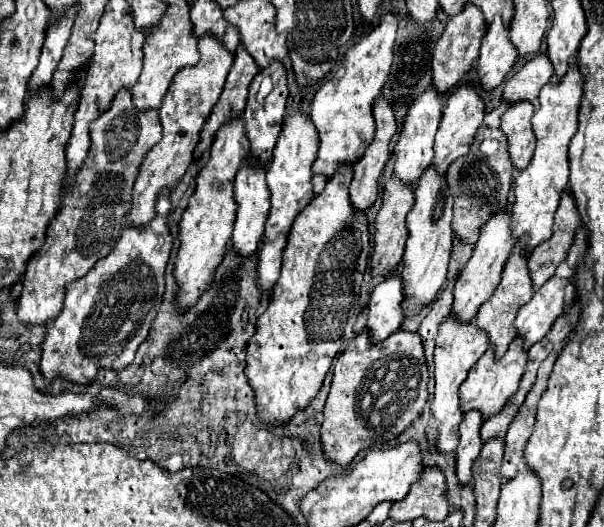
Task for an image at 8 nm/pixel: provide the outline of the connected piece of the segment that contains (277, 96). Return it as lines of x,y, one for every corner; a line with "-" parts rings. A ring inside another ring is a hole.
272,61
266,69
260,69
260,73
254,77
254,81
250,83
250,93
248,93
248,103
244,109
244,121
246,121
246,133
250,139
250,155
256,157
260,163
268,163
272,157
272,149
274,143
282,131
282,117
284,117
284,109
286,109
286,97
288,97
288,73
286,67
280,61
-
264,75
270,75
274,81
274,89
272,93
264,99
264,103
256,101
256,93
260,87
260,81

